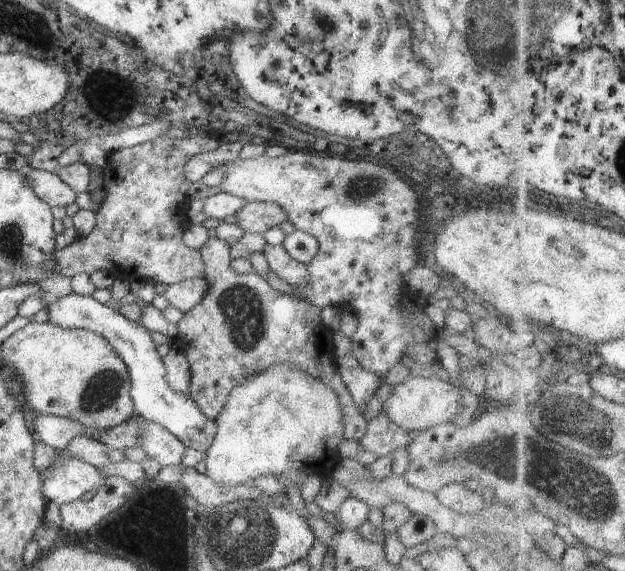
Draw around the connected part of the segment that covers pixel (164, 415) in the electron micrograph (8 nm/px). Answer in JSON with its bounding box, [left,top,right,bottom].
[44,292,216,454]

